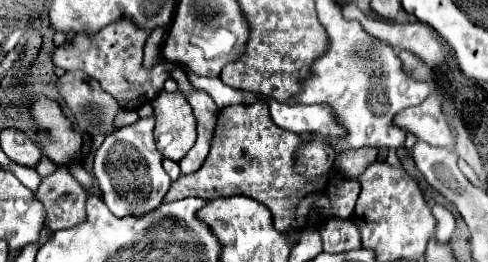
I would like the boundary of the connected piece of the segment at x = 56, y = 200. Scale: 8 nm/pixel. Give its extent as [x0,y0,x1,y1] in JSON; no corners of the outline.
[36,167,88,231]

